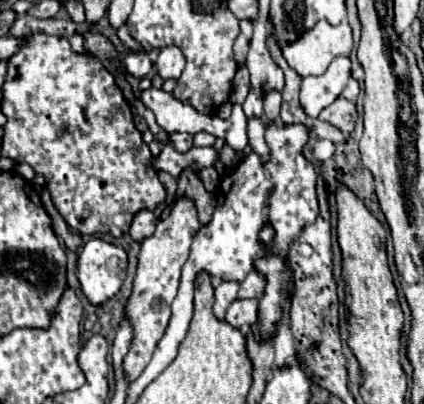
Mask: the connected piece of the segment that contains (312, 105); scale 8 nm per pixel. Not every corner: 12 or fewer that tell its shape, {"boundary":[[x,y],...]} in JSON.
{"boundary":[[350,59],[304,77],[300,105],[308,117],[332,105],[350,79]]}

